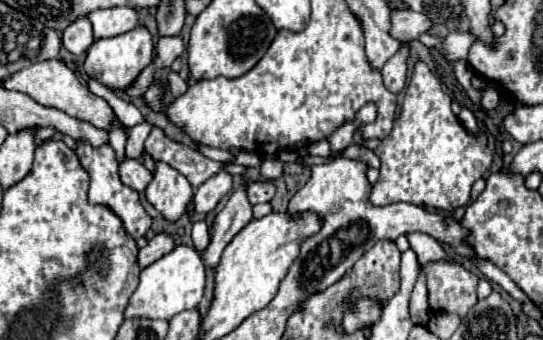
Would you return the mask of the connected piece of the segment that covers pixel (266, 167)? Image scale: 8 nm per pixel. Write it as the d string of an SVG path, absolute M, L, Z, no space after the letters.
M276 158L276 160L262 160L262 168L260 168L260 174L268 180L276 180L280 174L282 174L282 162Z

